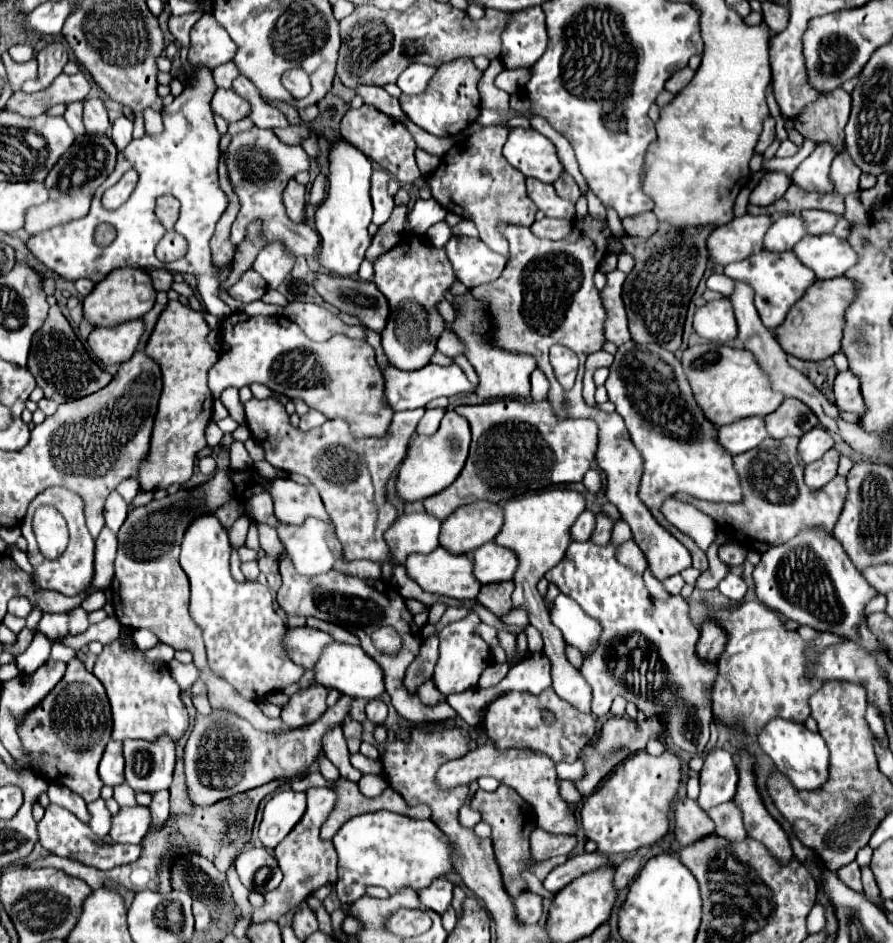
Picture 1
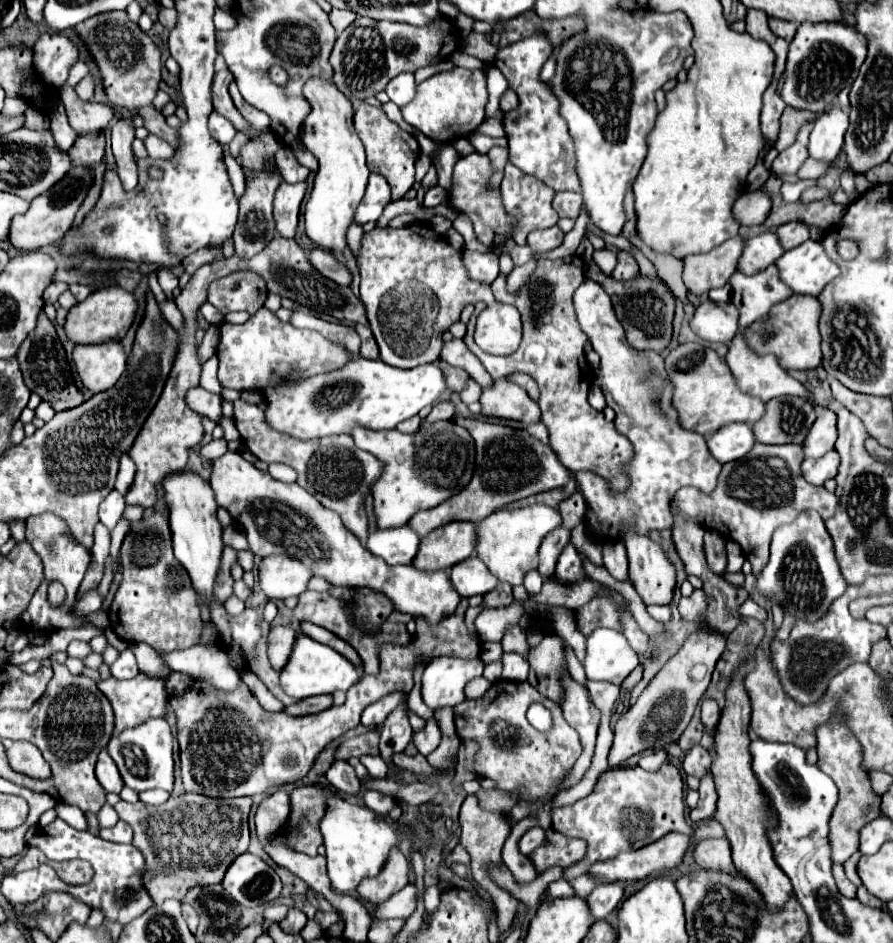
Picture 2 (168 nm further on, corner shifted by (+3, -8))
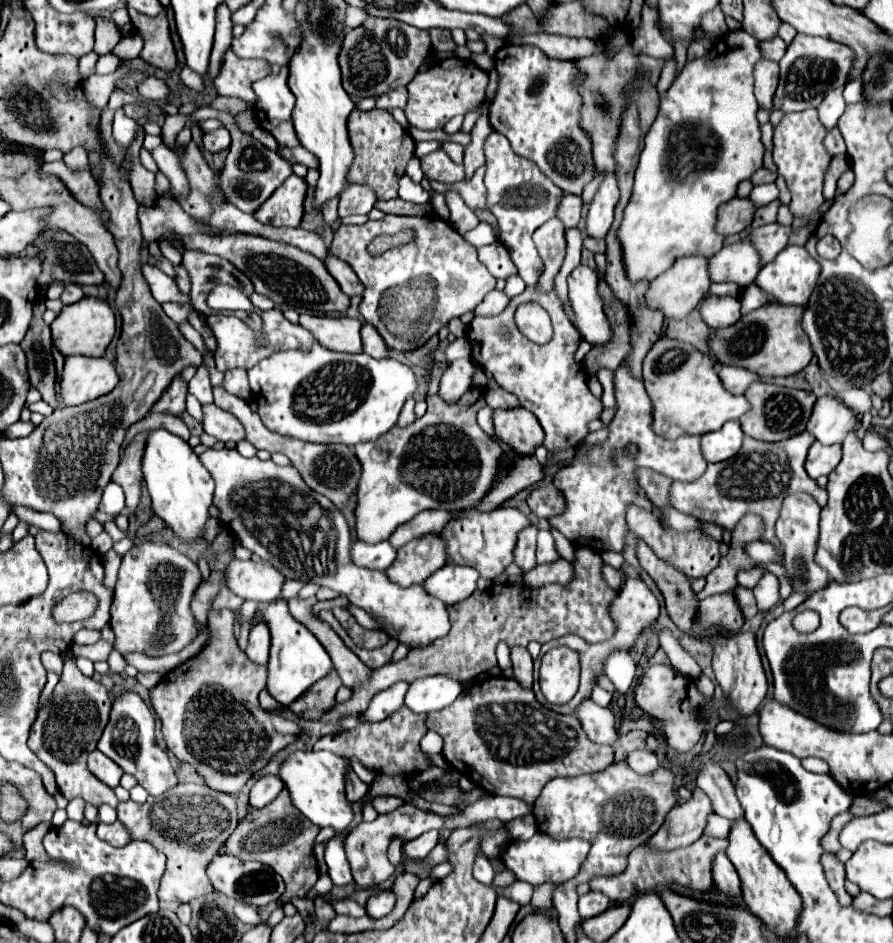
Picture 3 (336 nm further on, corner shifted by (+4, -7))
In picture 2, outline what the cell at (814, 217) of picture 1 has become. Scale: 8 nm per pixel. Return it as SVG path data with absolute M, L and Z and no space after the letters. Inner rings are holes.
M796 221L778 227L776 233L780 235L780 241L784 243L784 249L794 249L796 245L810 239L810 227L804 225L804 223L796 223Z

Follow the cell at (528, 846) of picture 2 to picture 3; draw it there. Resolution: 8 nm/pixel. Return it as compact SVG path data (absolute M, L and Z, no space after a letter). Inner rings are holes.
M529 814L529 816L523 816L519 820L513 820L513 822L507 822L505 824L507 830L511 832L511 838L513 840L529 840L535 832L537 832L537 824L535 824L535 818Z

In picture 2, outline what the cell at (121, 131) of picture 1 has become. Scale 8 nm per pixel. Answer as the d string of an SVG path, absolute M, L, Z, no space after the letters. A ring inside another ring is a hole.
M128 119L116 121L112 127L112 153L118 163L120 179L126 191L132 191L138 185L138 175L132 175L134 173L132 141L134 141L134 127L128 123Z

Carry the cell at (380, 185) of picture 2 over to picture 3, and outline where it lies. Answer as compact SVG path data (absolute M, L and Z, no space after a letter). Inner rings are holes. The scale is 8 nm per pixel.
M347 186L339 200L339 216L349 214L367 214L375 206L377 198L369 188L363 186Z

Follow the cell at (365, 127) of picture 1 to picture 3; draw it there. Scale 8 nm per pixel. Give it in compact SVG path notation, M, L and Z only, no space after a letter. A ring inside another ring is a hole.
M355 108L347 116L347 132L349 132L351 148L355 154L347 172L347 184L369 186L379 200L397 198L399 176L405 174L405 166L415 152L413 138L395 122L391 112L377 110L377 108L369 112Z

